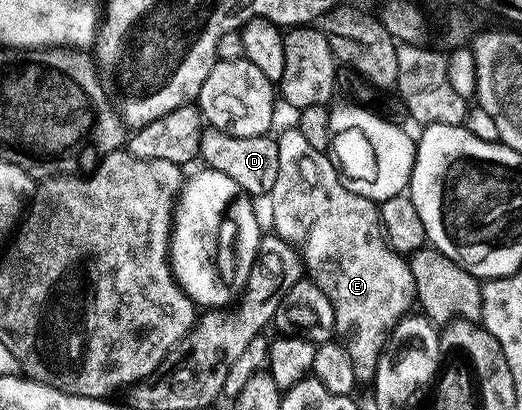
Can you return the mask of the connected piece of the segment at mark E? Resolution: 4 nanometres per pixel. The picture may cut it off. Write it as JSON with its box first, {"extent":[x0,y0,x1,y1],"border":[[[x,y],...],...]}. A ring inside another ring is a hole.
{"extent":[271,128,417,381],"border":[[[298,128],[281,131],[276,145],[280,169],[278,182],[274,182],[271,191],[275,235],[302,250],[303,271],[332,303],[336,323],[334,336],[349,356],[350,366],[353,367],[357,381],[375,381],[376,367],[382,359],[383,352],[380,351],[383,350],[388,335],[393,335],[394,329],[413,311],[417,303],[414,276],[411,274],[409,261],[388,243],[380,221],[377,201],[368,200],[365,196],[346,190],[333,157],[327,151],[314,150]]]}

